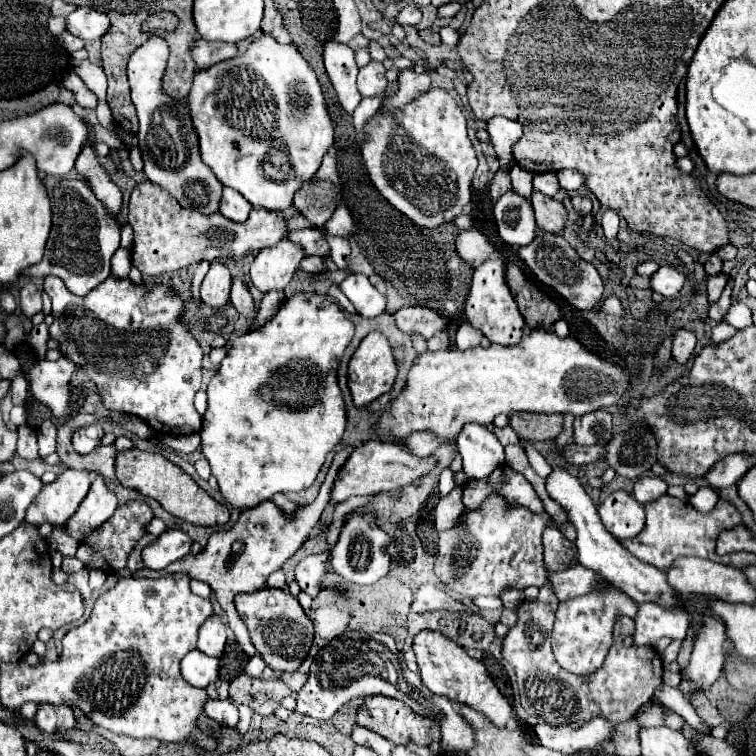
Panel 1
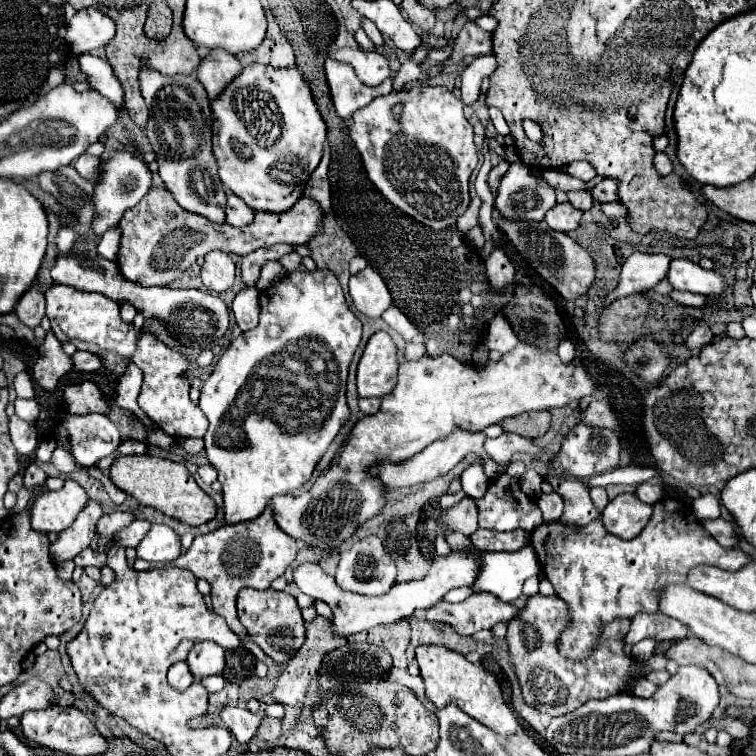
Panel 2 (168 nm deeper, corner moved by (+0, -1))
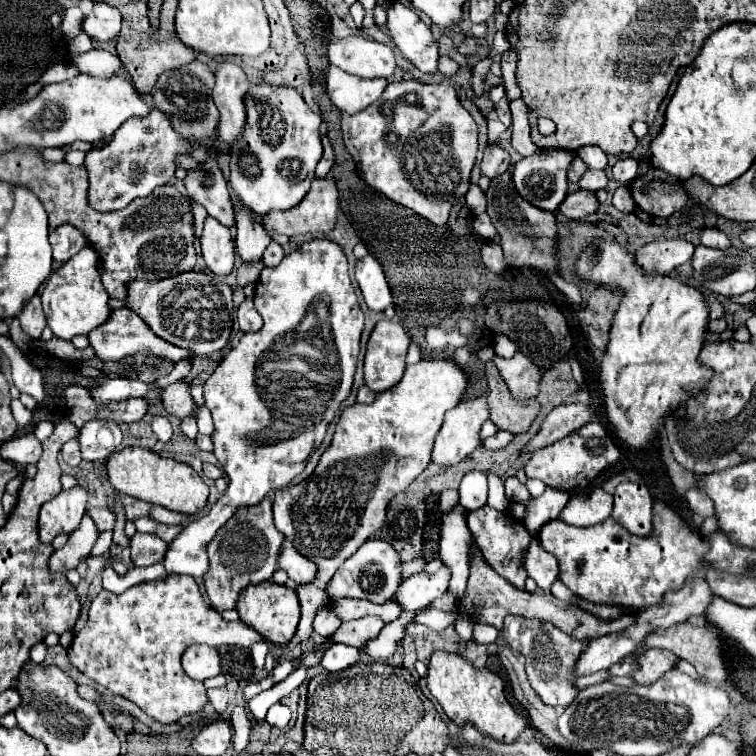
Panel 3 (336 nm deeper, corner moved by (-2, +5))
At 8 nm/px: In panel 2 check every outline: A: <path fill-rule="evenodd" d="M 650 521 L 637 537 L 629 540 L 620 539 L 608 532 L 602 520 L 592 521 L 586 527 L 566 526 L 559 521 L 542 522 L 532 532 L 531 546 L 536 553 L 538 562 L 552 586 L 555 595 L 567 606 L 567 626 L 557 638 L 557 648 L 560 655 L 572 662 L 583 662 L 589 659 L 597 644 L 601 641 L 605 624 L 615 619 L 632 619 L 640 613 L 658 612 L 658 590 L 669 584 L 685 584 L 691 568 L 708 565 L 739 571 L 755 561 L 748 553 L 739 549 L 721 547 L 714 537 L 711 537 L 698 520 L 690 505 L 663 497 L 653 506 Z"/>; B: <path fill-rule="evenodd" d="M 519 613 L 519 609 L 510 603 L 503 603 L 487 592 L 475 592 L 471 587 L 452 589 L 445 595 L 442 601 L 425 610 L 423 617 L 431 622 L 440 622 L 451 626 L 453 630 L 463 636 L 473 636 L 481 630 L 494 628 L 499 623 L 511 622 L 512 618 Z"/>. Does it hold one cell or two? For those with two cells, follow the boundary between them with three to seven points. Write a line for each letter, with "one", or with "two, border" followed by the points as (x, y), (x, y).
A: one
B: two, border (475, 593), (460, 601), (451, 602), (443, 600)

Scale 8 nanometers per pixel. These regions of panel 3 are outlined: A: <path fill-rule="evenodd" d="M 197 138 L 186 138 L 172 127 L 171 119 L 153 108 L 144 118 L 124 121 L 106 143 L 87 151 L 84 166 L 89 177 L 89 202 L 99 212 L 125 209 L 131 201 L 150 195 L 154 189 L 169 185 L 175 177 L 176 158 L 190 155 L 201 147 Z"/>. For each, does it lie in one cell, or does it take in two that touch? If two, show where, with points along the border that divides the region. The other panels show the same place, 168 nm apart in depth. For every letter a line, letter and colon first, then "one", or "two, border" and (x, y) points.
A: one

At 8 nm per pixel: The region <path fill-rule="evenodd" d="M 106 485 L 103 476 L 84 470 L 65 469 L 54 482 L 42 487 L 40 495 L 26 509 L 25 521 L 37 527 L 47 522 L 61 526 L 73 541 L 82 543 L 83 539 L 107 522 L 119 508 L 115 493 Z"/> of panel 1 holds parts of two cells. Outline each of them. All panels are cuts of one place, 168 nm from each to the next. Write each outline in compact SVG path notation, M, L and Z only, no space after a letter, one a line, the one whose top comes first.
M65 469L54 482L42 487L40 495L36 496L36 499L26 509L25 521L37 527L47 522L53 526L64 527L69 523L70 517L79 510L80 503L89 494L91 481L92 473L90 472Z
M92 474L89 494L80 503L79 510L70 517L69 523L63 527L73 541L82 543L119 508L115 493L106 485L103 476Z

